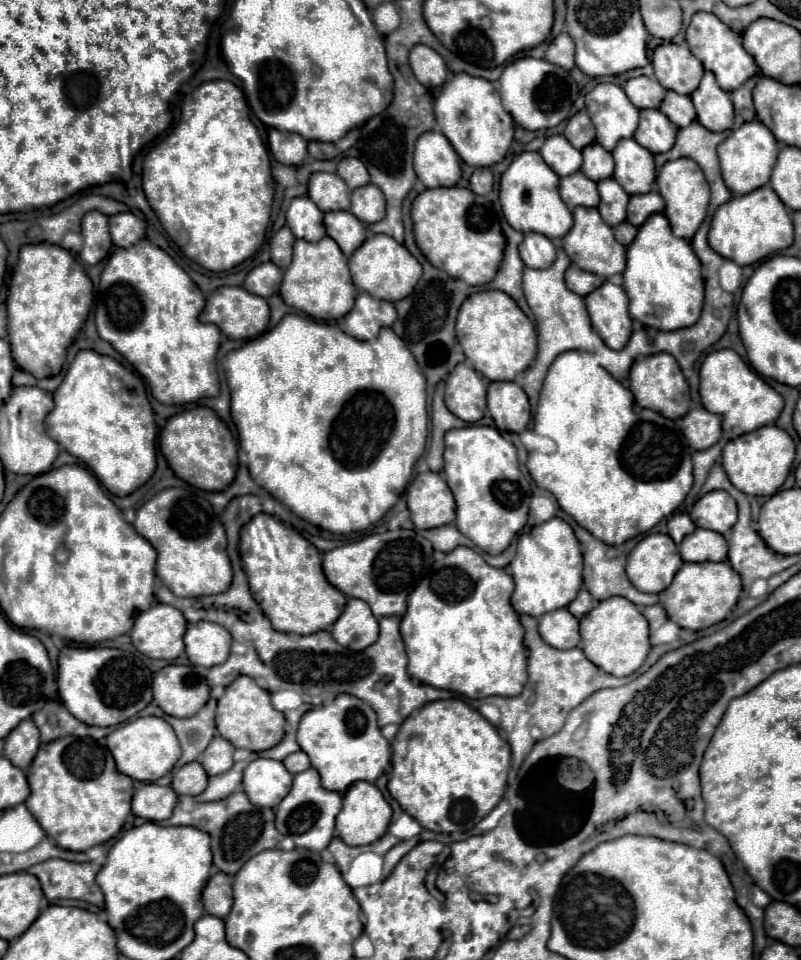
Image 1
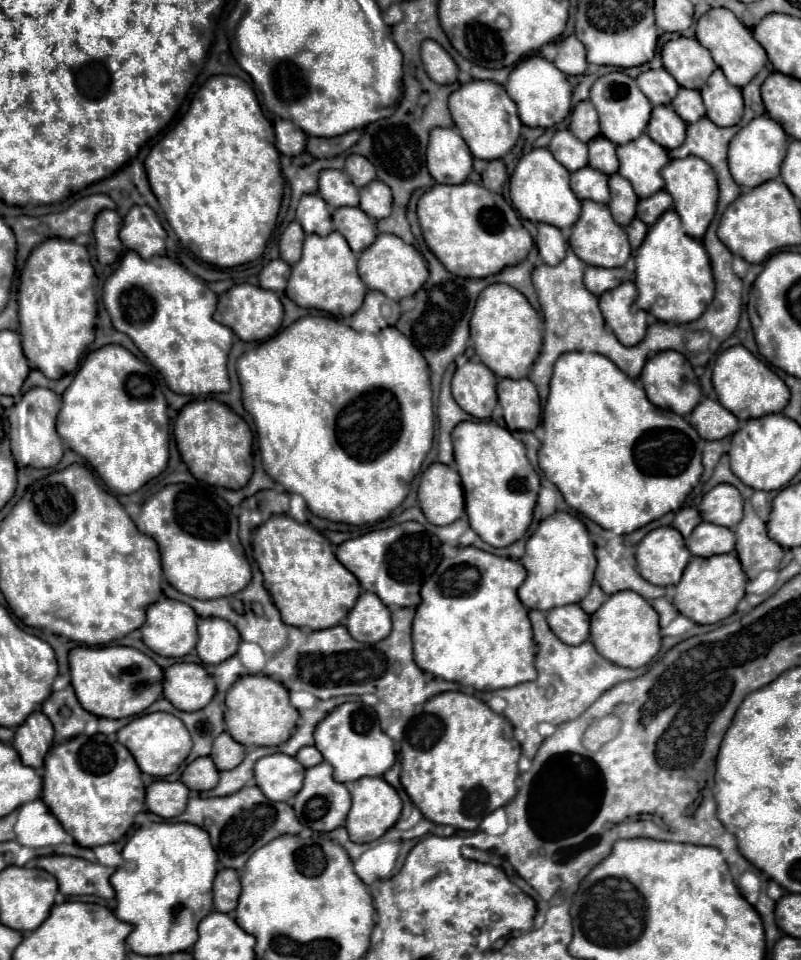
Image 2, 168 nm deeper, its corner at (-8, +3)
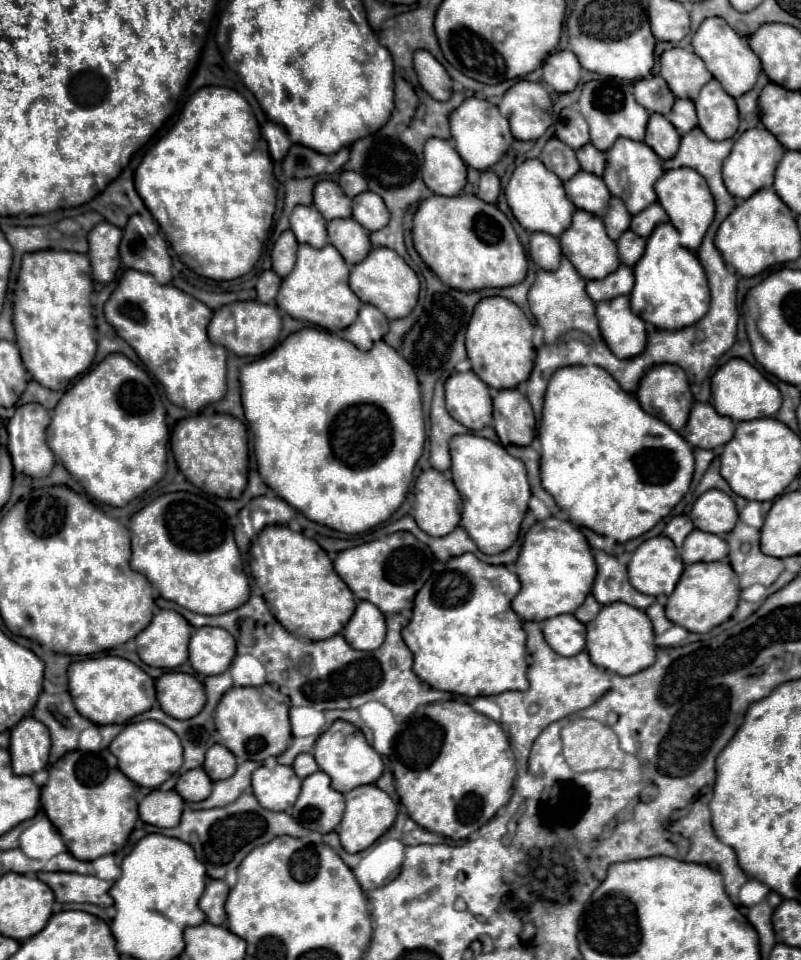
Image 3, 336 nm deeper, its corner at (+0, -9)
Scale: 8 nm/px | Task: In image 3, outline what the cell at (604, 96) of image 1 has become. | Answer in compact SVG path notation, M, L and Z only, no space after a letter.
M622 79L588 81L582 87L580 99L582 99L580 113L590 127L590 143L596 149L600 149L600 151L610 149L610 145L614 145L614 141L618 137L628 137L628 139L634 139L634 141L642 141L642 137L646 133L646 123L650 119L650 113L646 113L646 109L642 109L642 105L638 105L634 101L632 83L622 81Z

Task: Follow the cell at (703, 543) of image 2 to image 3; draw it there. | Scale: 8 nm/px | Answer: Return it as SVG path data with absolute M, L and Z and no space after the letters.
M694 529L684 545L680 547L680 557L686 565L690 563L700 563L700 561L722 561L728 555L728 545L722 537L714 533L706 533L700 529Z

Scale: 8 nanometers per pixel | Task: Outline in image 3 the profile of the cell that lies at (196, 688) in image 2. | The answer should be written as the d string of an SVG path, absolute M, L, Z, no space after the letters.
M178 671L164 673L156 679L156 693L162 711L178 719L198 715L206 703L204 685L196 677Z

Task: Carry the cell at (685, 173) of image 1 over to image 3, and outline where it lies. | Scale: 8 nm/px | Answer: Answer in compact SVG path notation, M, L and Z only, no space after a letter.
M680 167L680 169L672 169L666 171L654 185L656 195L658 195L658 203L666 209L670 223L678 229L680 233L680 245L686 249L696 251L710 227L710 223L714 221L714 197L708 189L706 179L688 167Z

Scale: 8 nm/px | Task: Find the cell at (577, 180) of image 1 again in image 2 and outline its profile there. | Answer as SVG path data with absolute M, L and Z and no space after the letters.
M582 167L572 173L570 177L570 189L578 193L578 199L590 199L598 203L608 203L610 193L608 193L608 175L592 169L592 167Z

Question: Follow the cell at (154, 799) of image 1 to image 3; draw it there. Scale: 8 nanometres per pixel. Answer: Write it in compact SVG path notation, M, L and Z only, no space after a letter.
M152 789L140 801L140 819L154 827L174 827L180 821L184 801L175 790Z

